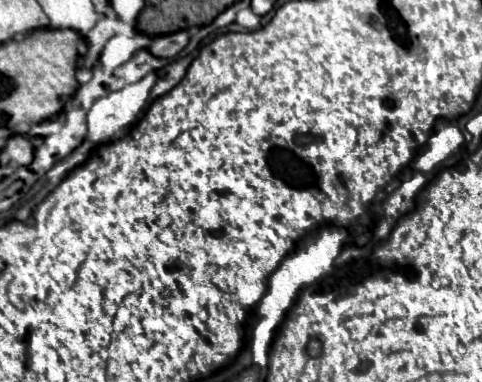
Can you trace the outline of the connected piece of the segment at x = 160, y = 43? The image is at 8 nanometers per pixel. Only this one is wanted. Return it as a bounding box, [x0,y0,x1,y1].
[148,31,188,59]

